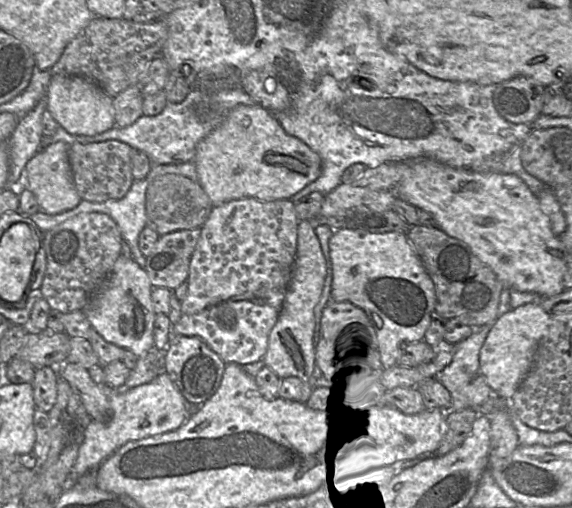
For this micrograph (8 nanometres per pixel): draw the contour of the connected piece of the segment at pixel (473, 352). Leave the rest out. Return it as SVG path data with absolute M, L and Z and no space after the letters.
M493 323L475 327L467 339L455 344L451 362L435 376L451 394L450 410L468 408L465 387L479 374L479 351Z

